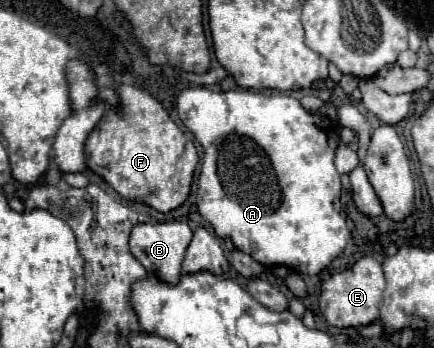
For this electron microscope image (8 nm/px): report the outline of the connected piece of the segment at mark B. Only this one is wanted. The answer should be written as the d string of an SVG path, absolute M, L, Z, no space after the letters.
M164 221L164 223L138 223L130 233L130 251L144 265L148 273L158 275L166 283L178 283L180 267L184 253L192 241L192 231L182 221Z

